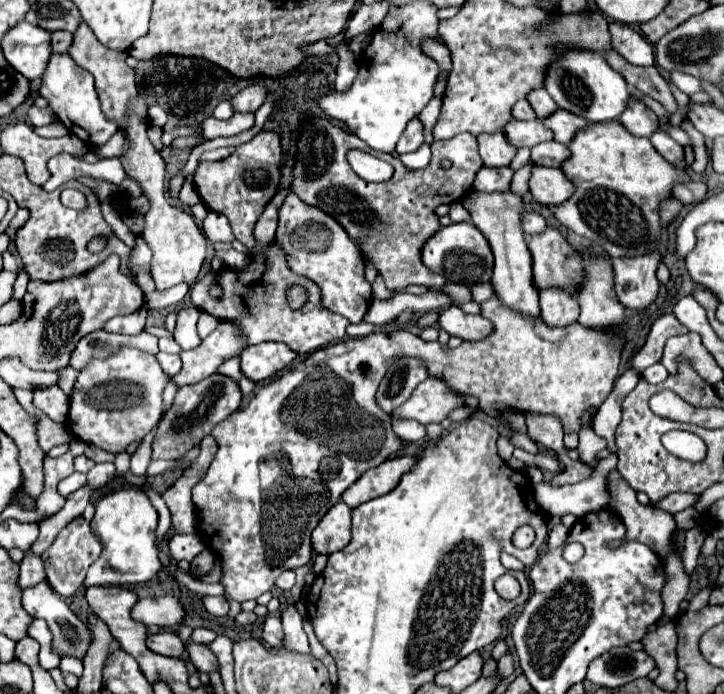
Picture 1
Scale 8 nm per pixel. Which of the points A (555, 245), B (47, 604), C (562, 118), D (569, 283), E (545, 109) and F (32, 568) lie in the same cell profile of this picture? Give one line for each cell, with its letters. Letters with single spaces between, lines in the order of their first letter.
A D
B
C
E
F

